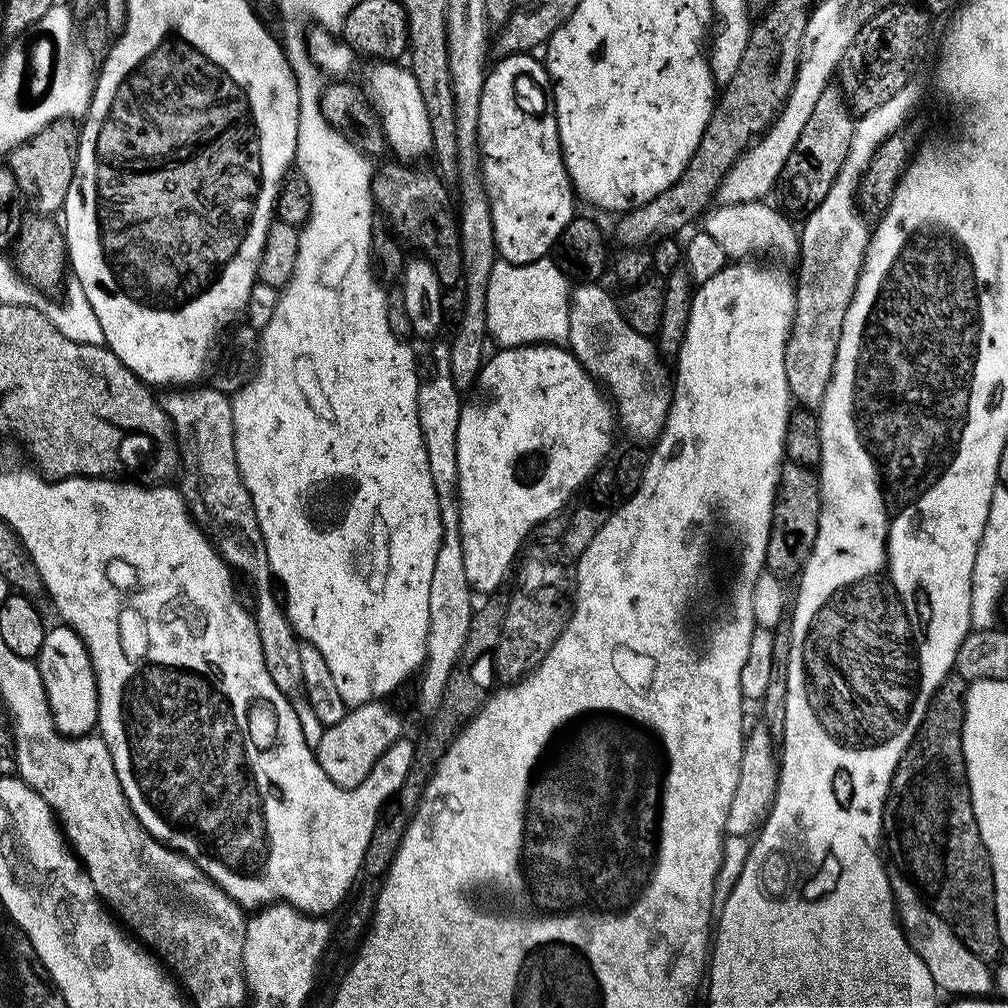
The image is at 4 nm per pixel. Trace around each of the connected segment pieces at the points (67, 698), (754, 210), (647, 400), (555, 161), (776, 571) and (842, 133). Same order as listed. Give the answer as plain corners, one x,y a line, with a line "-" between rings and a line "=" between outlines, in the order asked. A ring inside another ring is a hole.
57,623
57,628
49,627
42,638
42,650
36,655
34,661
36,668
40,671
42,686
48,695
50,714
54,718
54,726
57,732
64,736
86,736
99,725
98,714
98,682
94,674
94,666
90,654
86,650
84,640
79,634
67,624
=
764,200
741,204
720,204
709,207
702,217
702,231
715,242
733,261
751,257
751,252
769,252
788,260
800,251
798,231
779,207
771,208
=
580,282
571,289
567,347
593,380
606,389
619,427
621,424
636,440
655,441
664,428
670,400
667,395
656,396
656,388
652,385
653,341
638,334
624,321
614,296
612,300
611,294
600,286
596,282
=
517,54
497,59
497,64
487,69
482,86
482,102
478,106
480,174
484,177
484,189
488,192
496,250
505,264
529,264
545,259
555,249
562,230
566,230
574,218
578,205
560,150
556,112
548,93
548,69
541,61
539,64
536,58
532,54
=
785,463
780,469
776,483
776,497
772,507
770,538
766,546
764,566
772,575
788,582
788,579
799,577
814,546
820,517
820,481
817,473
797,464
=
829,86
822,90
818,102
814,102
814,111
810,114
810,122
798,134
798,142
794,142
794,150
790,150
790,158
786,158
786,166
782,166
780,177
776,180
775,195
780,195
779,207
785,213
809,212
815,213
816,207
826,198
830,186
842,162
848,153
853,113
850,111
844,93
839,87

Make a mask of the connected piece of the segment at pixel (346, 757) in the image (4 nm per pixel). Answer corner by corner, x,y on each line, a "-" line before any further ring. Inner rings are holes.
372,701
351,707
338,724
325,727
319,744
314,747
316,760
331,781
353,789
365,778
382,753
401,737
402,722
385,701

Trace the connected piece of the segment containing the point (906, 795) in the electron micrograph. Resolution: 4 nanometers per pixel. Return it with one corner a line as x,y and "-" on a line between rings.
950,674
938,686
938,690
932,695
932,700
928,704
926,714
922,718
919,730
916,736
910,742
910,746
904,752
904,757
898,762
896,773
892,779
892,784
888,787
888,801
884,803
884,826
883,835
886,837
886,848
892,851
892,856
901,864
903,875
907,876
917,888
920,889
920,895
928,902
929,908
950,930
976,955
977,958
985,962
992,962
996,955
1002,952
1000,946
1000,935
996,925
996,907
994,906
994,886
992,885
992,867
988,861
988,852
984,849
982,838
978,834
978,826
974,818
974,810
970,802
968,793
968,781
964,774
964,751
962,750
962,726
964,725
964,693
966,691
966,682
961,676

